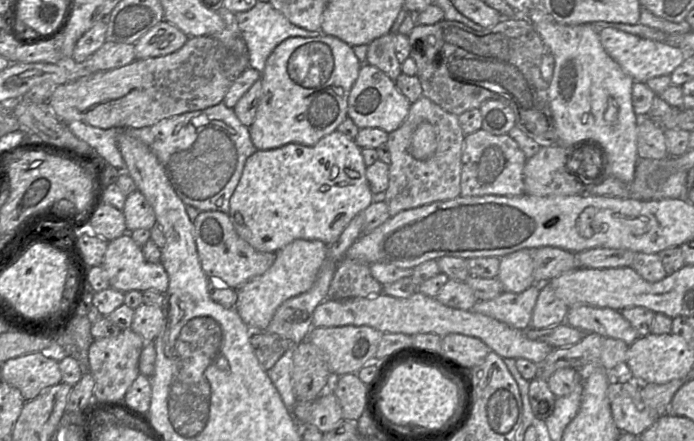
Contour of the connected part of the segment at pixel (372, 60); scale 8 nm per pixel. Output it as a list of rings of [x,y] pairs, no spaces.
[[[388,33],[368,44],[366,63],[384,72],[394,82],[402,73],[395,54],[395,34]]]

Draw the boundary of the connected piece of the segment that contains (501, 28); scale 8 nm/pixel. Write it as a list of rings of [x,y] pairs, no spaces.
[[[503,18],[497,25],[477,32],[465,24],[445,20],[431,25],[416,24],[408,35],[410,57],[415,61],[422,95],[442,109],[459,116],[463,112],[479,108],[490,99],[509,102],[516,117],[516,127],[541,147],[557,144],[557,134],[549,103],[548,85],[541,75],[541,62],[547,49],[534,28],[525,19]]]

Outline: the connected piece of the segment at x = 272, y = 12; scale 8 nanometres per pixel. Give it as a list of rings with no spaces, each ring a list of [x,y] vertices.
[[[258,1],[253,8],[244,12],[233,13],[232,26],[244,39],[249,51],[249,67],[262,73],[267,58],[277,45],[289,37],[328,36],[321,29],[306,30],[292,24],[281,12],[269,2]]]

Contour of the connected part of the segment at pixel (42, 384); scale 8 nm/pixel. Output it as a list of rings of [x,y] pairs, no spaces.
[[[52,347],[11,358],[1,367],[1,381],[20,390],[25,401],[62,382],[60,358]]]

